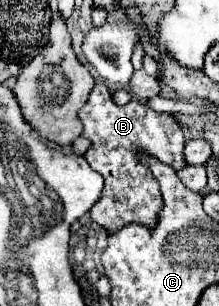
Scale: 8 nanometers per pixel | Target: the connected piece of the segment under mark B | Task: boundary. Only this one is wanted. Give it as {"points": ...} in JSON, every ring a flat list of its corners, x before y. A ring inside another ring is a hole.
{"points":[[96,84,92,88,88,102,78,112,78,118,84,124,82,138,92,142,84,158,104,178,102,196,90,210,92,220,106,228,108,234,126,226,126,222,142,222,146,226,154,226,154,218,162,206,160,186,150,170,138,162,136,150,142,148,172,168,184,168,184,136,176,118,166,112,154,112,140,100,130,100,126,106,118,106,112,100,112,92,104,84]]}

